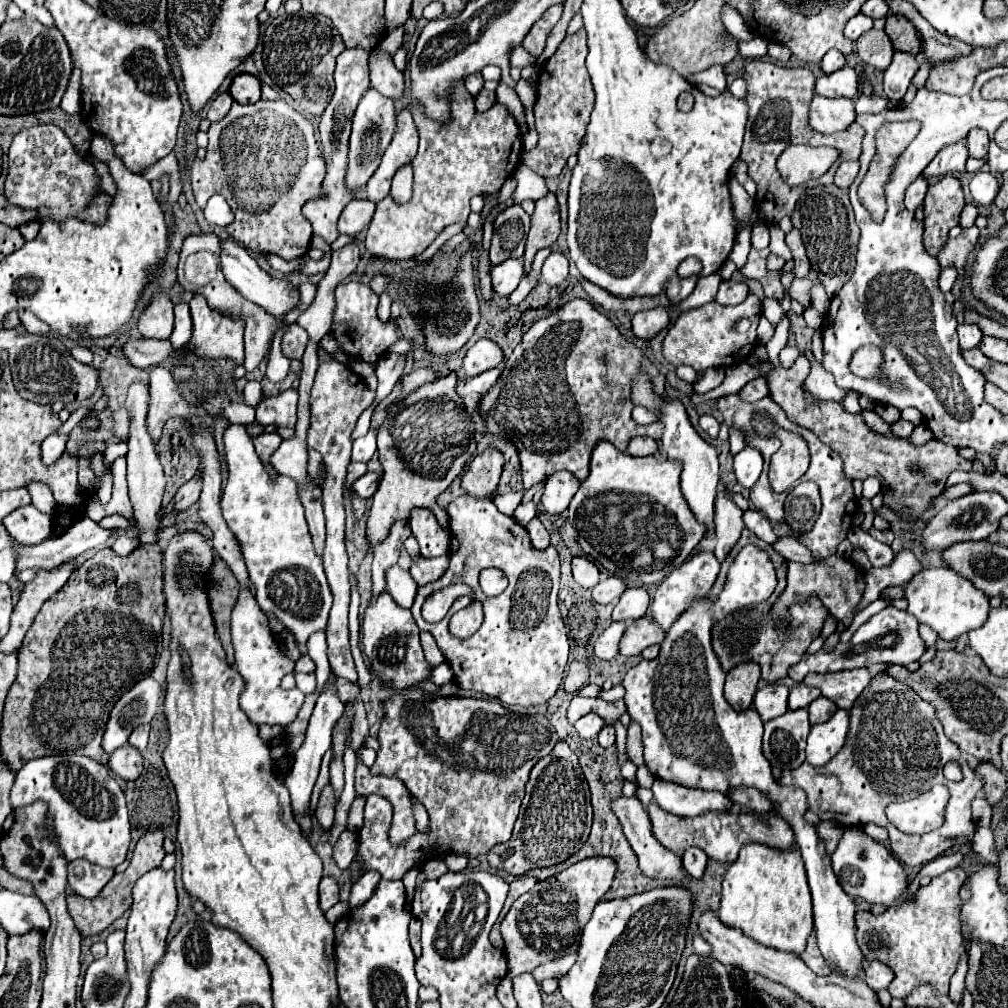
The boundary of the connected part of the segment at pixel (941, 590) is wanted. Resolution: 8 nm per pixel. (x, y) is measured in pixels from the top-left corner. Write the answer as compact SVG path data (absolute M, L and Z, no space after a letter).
M946 566L918 572L906 586L906 600L908 614L912 614L920 624L930 626L942 640L956 640L970 628L982 626L990 612L990 598L982 590L974 588L968 578L962 578L958 572Z

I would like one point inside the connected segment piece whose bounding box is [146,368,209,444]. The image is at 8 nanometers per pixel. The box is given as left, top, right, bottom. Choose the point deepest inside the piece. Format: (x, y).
(166, 401)

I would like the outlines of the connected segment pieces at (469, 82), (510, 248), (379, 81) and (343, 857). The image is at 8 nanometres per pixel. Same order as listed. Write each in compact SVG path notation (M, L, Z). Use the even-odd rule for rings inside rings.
M480 72L470 74L470 78L466 76L466 80L464 80L464 86L466 86L466 90L468 90L472 96L476 96L476 94L482 90L482 84L484 84L484 80L482 80L482 74L480 74Z
M510 206L494 222L494 236L490 246L490 264L502 264L508 258L522 258L524 240L530 230L530 216L522 206Z
M372 52L370 80L372 88L390 100L400 100L404 96L404 74L396 70L392 58L384 52Z
M348 830L342 832L342 836L334 844L334 860L336 860L338 868L346 870L352 864L354 856L356 856L356 850L358 850L358 838Z

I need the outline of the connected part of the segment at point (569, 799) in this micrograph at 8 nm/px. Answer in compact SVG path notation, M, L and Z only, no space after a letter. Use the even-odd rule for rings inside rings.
M558 742L554 750L534 766L518 818L520 820L516 820L514 824L512 838L500 844L502 848L498 848L502 850L502 862L500 858L494 858L492 866L496 870L506 870L514 876L522 876L534 868L556 866L568 860L572 854L576 854L588 840L592 826L590 790L580 770L578 758L568 748L566 742ZM538 812L552 812L552 814L538 816Z

